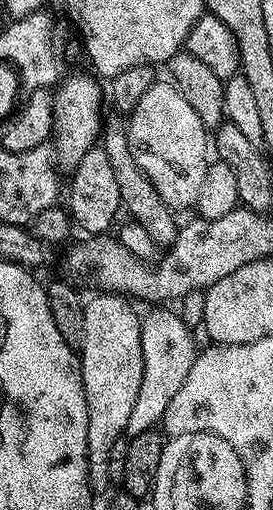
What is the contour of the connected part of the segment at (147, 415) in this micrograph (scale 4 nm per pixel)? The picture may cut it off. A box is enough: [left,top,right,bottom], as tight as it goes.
[126,307,197,438]

